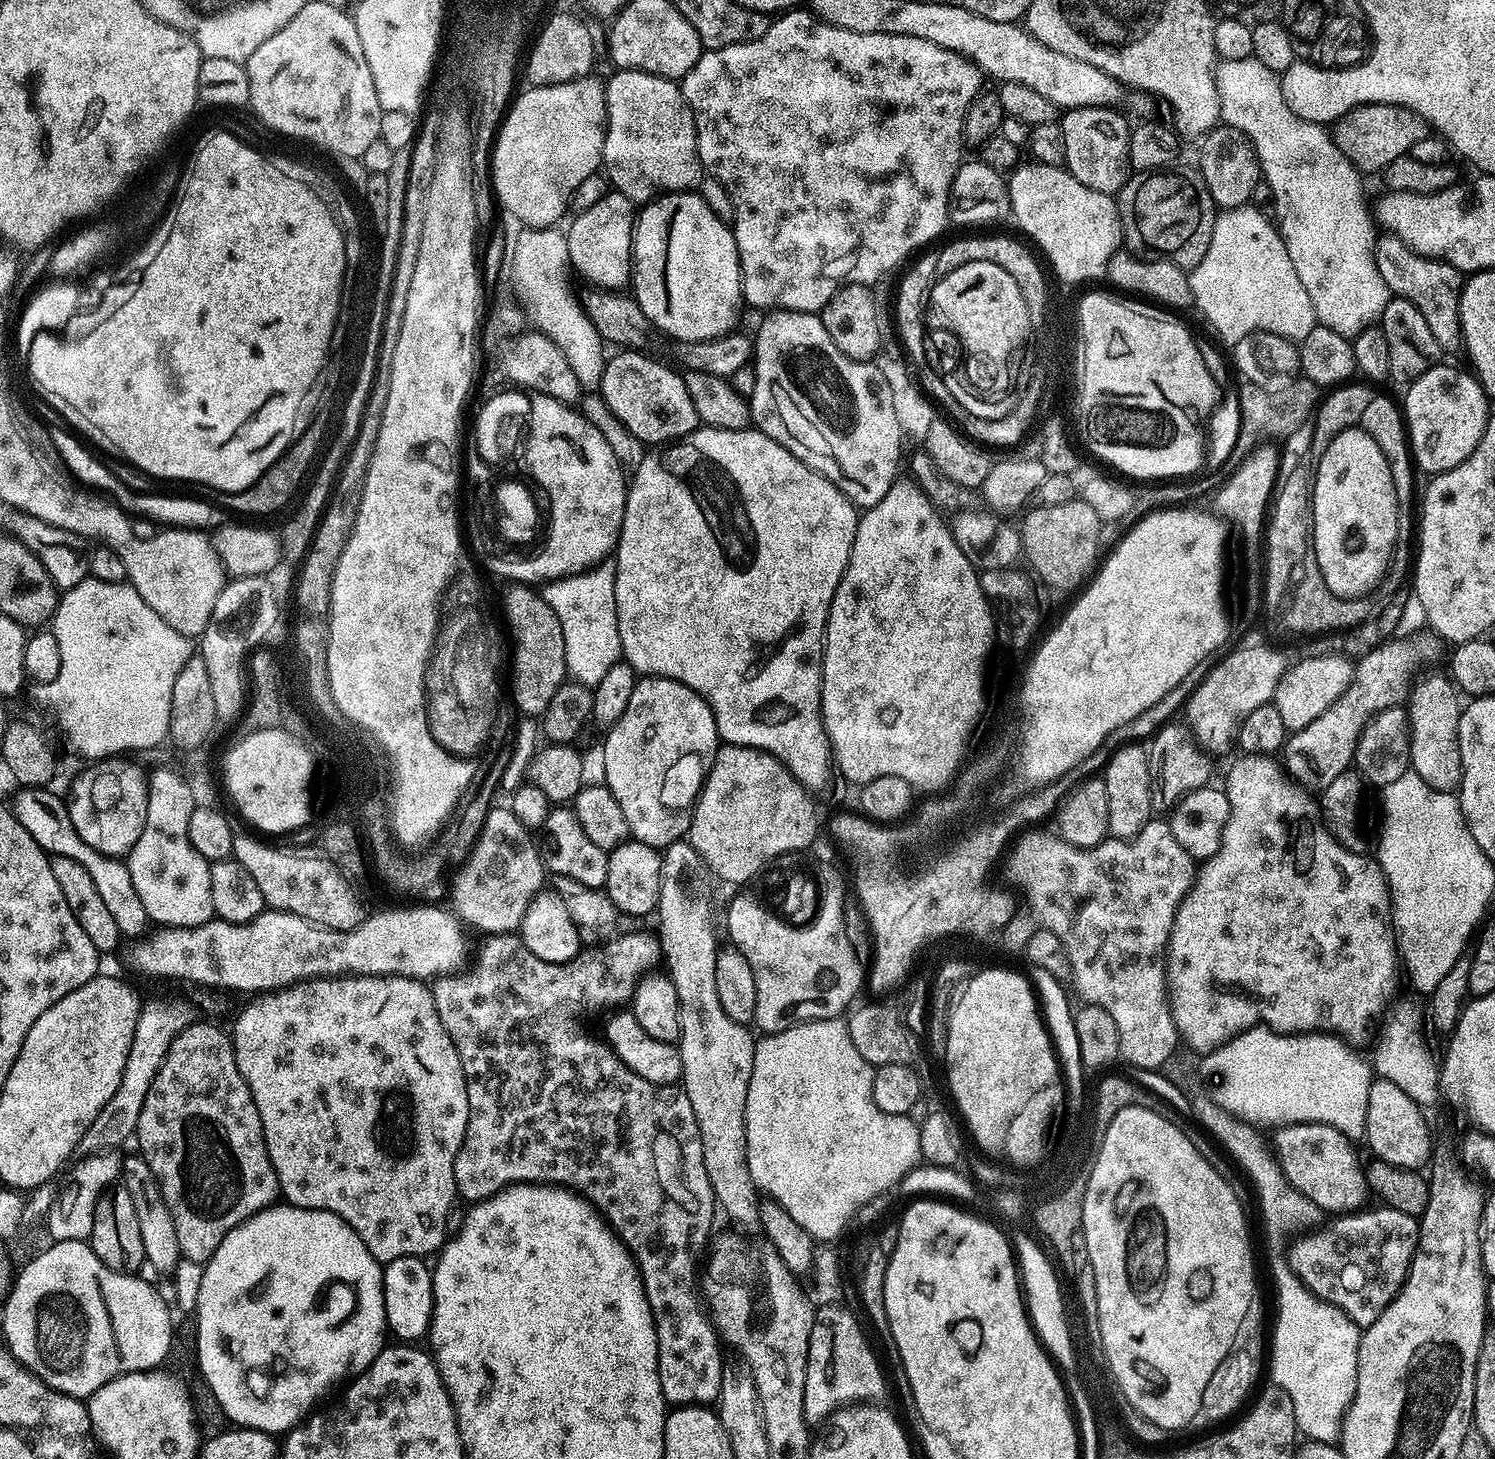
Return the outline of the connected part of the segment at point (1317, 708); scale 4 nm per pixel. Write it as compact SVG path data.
M1347 655L1297 659L1293 668L1292 665L1285 667L1284 676L1278 682L1276 693L1271 698L1285 729L1297 732L1302 730L1302 726L1310 726L1310 722L1314 722L1318 714L1330 710L1330 706L1338 702L1338 698L1352 681L1354 664L1348 659Z

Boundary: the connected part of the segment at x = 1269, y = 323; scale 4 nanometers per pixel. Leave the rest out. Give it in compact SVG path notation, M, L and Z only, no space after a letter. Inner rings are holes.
M1244 203L1238 208L1223 209L1214 222L1214 234L1210 238L1210 250L1206 250L1206 258L1191 269L1188 281L1192 287L1192 299L1195 311L1200 311L1208 319L1208 324L1228 343L1233 346L1251 332L1269 332L1280 335L1282 339L1299 342L1318 326L1314 314L1314 302L1310 302L1310 294L1302 287L1298 273L1294 270L1294 262L1290 262L1290 254L1280 237L1280 229L1272 224L1251 203Z

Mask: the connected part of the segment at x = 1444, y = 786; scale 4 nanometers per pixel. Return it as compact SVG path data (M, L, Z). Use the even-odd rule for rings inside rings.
M1447 675L1430 676L1426 680L1422 680L1413 687L1406 701L1412 738L1410 742L1410 768L1411 771L1418 774L1418 778L1422 778L1422 782L1426 782L1426 786L1430 786L1434 790L1455 793L1459 789L1464 773L1462 754L1458 746L1458 722L1462 711L1462 700L1459 700L1461 697Z

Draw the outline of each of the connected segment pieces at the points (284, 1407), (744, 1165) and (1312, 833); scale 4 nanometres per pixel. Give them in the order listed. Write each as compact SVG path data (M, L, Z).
M277 1202L271 1208L263 1208L246 1222L234 1226L218 1250L204 1265L202 1286L198 1290L196 1315L196 1360L200 1363L203 1383L208 1384L224 1411L225 1417L237 1428L253 1428L273 1434L284 1434L301 1423L317 1407L316 1403L335 1386L339 1380L347 1381L365 1372L386 1346L386 1306L384 1305L384 1270L380 1263L366 1250L362 1238L338 1214L313 1208L299 1208L287 1202Z
M687 839L676 841L669 848L663 849L660 857L660 903L658 905L658 917L660 916L660 932L658 939L662 951L663 961L667 964L667 975L671 976L674 982L674 990L678 990L678 1006L680 1007L680 1038L678 1047L682 1058L682 1090L686 1098L690 1098L690 1106L694 1106L694 1118L698 1118L698 1134L702 1134L702 1158L706 1162L706 1178L710 1178L712 1193L716 1195L716 1202L721 1213L724 1212L732 1220L752 1220L759 1221L760 1200L758 1199L758 1189L754 1181L750 1178L750 1166L748 1165L748 1155L746 1154L746 1090L750 1090L750 1074L754 1070L754 1050L756 1040L748 1033L749 1029L743 1024L734 1022L726 1010L722 1010L722 1002L718 1002L718 982L714 982L714 970L716 969L716 954L718 943L716 944L716 932L712 929L712 908L708 905L708 896L704 893L704 884L700 881L702 865L700 855L692 849L692 845Z
M1244 754L1239 758L1241 760L1234 761L1228 772L1226 791L1230 802L1230 818L1224 827L1222 842L1216 853L1199 865L1192 887L1176 908L1176 917L1168 938L1166 987L1176 1035L1199 1054L1221 1048L1227 1040L1260 1025L1285 1034L1331 1034L1340 1037L1349 1046L1360 1046L1356 1044L1366 1043L1371 1036L1373 1039L1378 1021L1397 999L1400 976L1402 980L1402 961L1392 926L1392 898L1388 895L1388 879L1375 859L1359 856L1340 845L1321 817L1317 797L1293 779L1279 759L1271 755L1253 754Z

